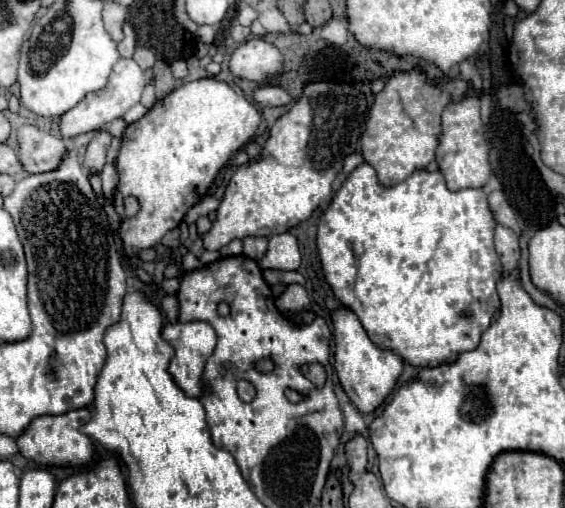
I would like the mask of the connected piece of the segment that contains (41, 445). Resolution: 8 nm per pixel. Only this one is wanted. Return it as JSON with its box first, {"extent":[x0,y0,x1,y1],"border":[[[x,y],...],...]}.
{"extent":[16,408,92,466],"border":[[[88,408],[68,410],[58,416],[38,416],[30,422],[30,426],[16,438],[20,454],[28,460],[34,460],[44,466],[78,466],[86,464],[92,458],[92,440],[80,430],[82,422],[90,418]]]}

